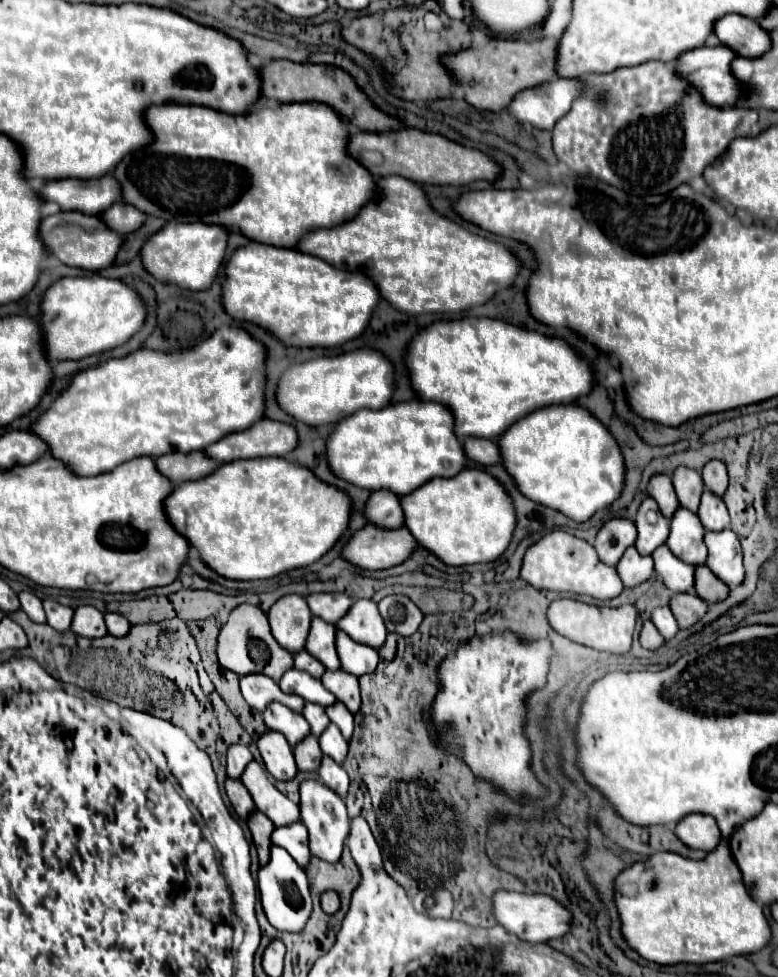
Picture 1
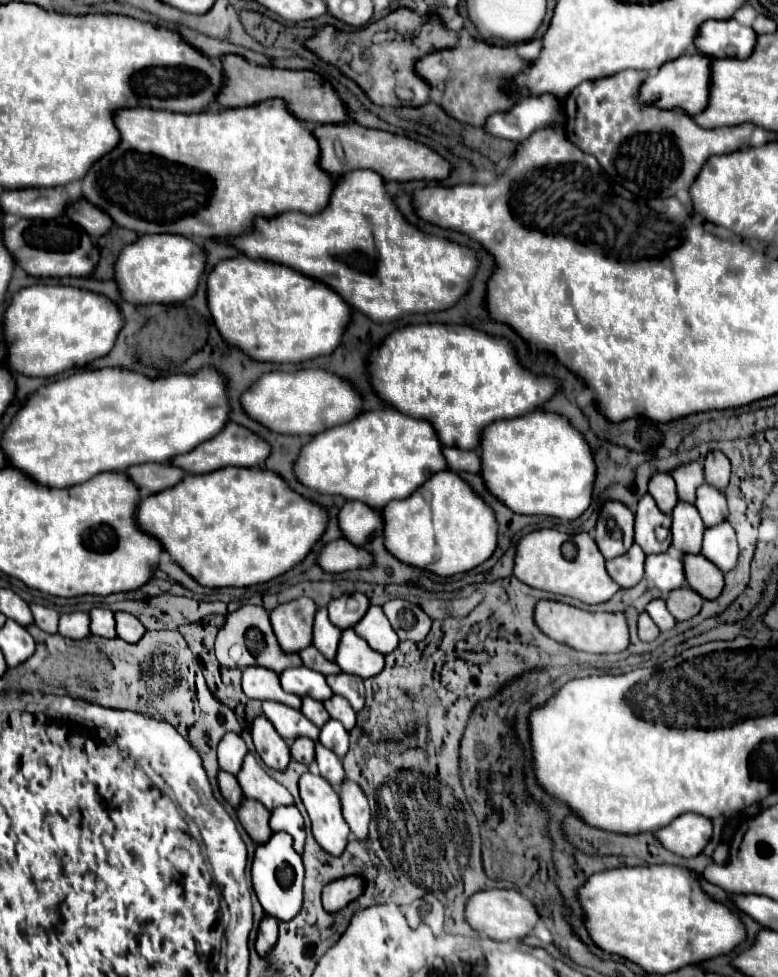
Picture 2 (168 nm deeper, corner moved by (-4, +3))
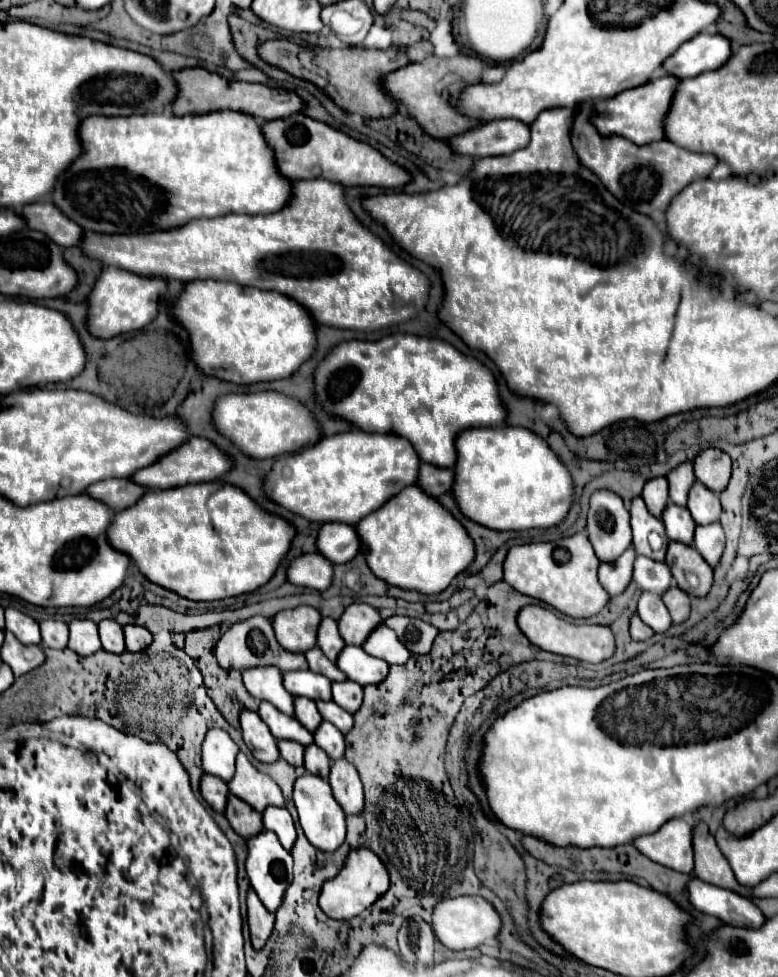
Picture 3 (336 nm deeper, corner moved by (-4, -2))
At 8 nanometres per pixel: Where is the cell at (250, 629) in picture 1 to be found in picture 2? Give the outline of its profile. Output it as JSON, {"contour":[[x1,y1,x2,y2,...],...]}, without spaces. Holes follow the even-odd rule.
{"contour":[[242,606,234,614,226,616,226,624,216,636,216,658,222,666,228,668,248,668,248,666,264,666,274,670,276,674,284,672,292,666,302,666,302,660,294,652,284,652,276,642,276,636,270,626,270,614,260,606]]}

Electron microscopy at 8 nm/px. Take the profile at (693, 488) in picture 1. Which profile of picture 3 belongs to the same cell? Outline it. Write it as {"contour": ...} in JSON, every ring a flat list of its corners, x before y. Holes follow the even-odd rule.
{"contour":[[682,463,676,469,672,469,666,475,668,483,670,483,670,501,684,507,690,487,696,483,696,475,694,475,694,467,692,463]]}

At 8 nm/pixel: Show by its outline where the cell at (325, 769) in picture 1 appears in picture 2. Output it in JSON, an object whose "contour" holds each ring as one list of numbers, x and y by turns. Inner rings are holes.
{"contour":[[316,742,316,762,318,762,322,778,326,778,332,786,342,784,342,778,346,778,346,776,344,776,340,758,332,750,326,750,320,742]]}

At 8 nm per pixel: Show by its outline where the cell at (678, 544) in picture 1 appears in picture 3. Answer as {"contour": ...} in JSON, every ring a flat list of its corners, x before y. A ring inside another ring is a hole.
{"contour":[[670,503,666,507,666,511,662,513,662,521,666,525,666,535,670,541,678,541,678,543,694,543,694,519,690,515,690,511,686,507,678,507,674,503]]}

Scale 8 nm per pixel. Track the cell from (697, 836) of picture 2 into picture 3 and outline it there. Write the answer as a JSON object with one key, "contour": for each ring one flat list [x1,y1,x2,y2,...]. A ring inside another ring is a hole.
{"contour":[[670,819,656,833,638,837,634,845,652,861,674,871,692,873,694,869,692,827,684,819]]}

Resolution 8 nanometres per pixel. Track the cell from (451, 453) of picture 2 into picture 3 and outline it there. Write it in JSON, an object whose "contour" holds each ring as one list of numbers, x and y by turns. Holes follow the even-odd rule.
{"contour":[[422,463,420,465,418,485,426,493,430,493,434,497,440,497,442,493,452,489,452,485,454,485,454,471,452,469,442,469,442,467,436,467,436,465,430,465,430,463]]}

